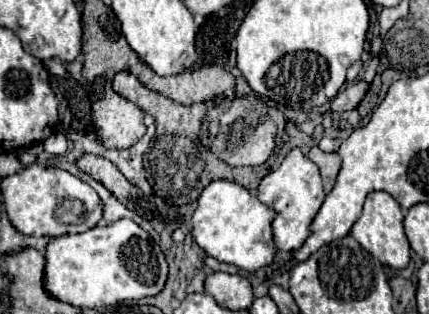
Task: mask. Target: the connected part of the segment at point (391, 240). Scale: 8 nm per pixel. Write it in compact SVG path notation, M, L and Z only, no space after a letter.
M373 191L367 195L361 217L351 227L351 237L373 257L377 257L385 267L395 271L405 269L409 263L409 241L403 231L403 211L399 203L385 191Z

